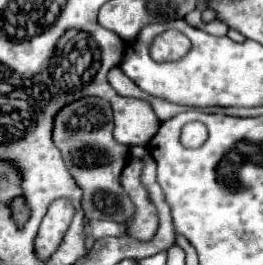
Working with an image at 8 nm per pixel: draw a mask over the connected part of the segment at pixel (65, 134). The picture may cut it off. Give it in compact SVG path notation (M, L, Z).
M85 97L65 105L53 119L53 141L63 151L65 163L71 169L77 185L85 191L83 211L85 219L107 219L115 223L129 223L133 219L133 203L119 183L121 171L129 161L129 147L113 139L113 113L105 99Z

